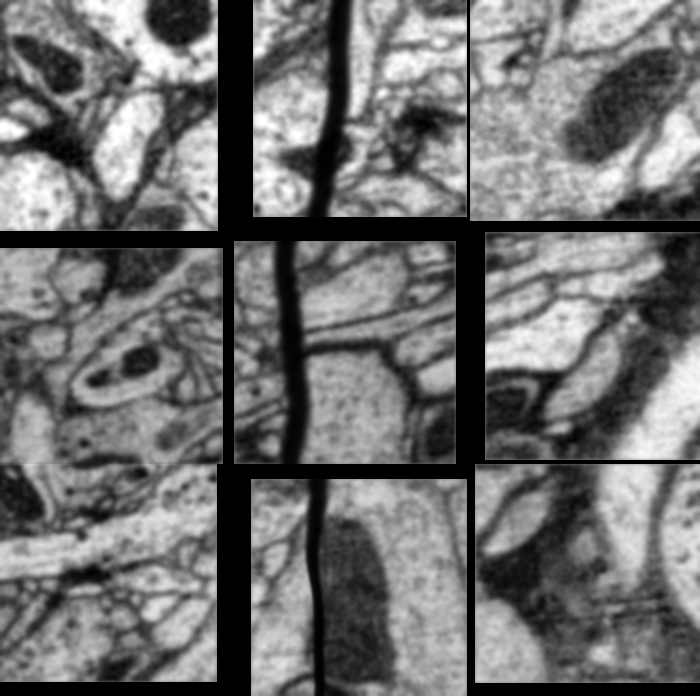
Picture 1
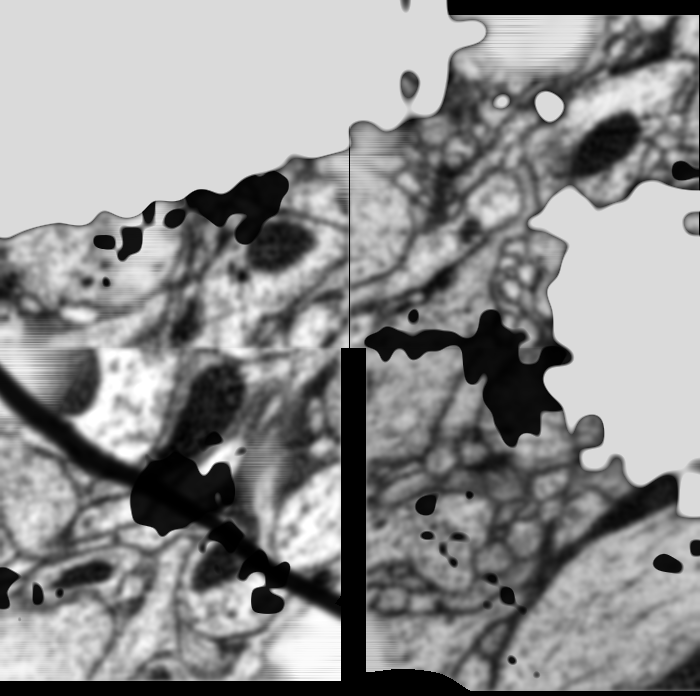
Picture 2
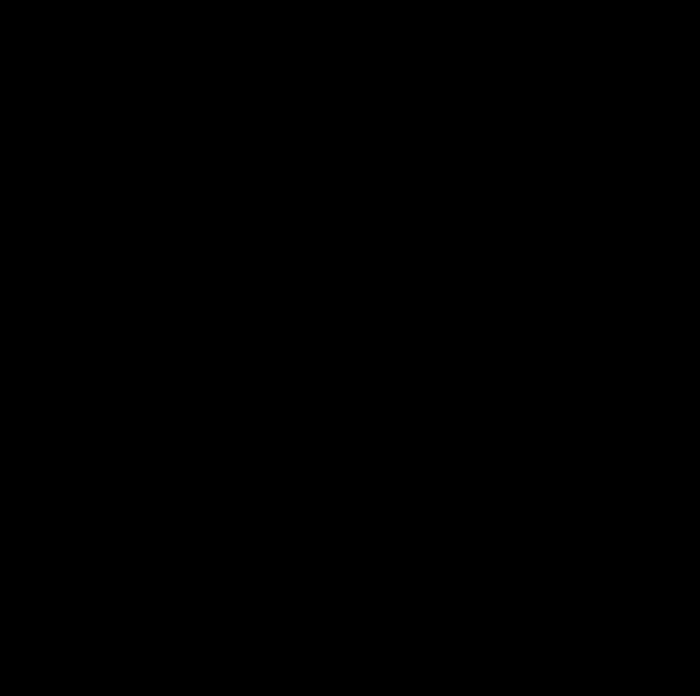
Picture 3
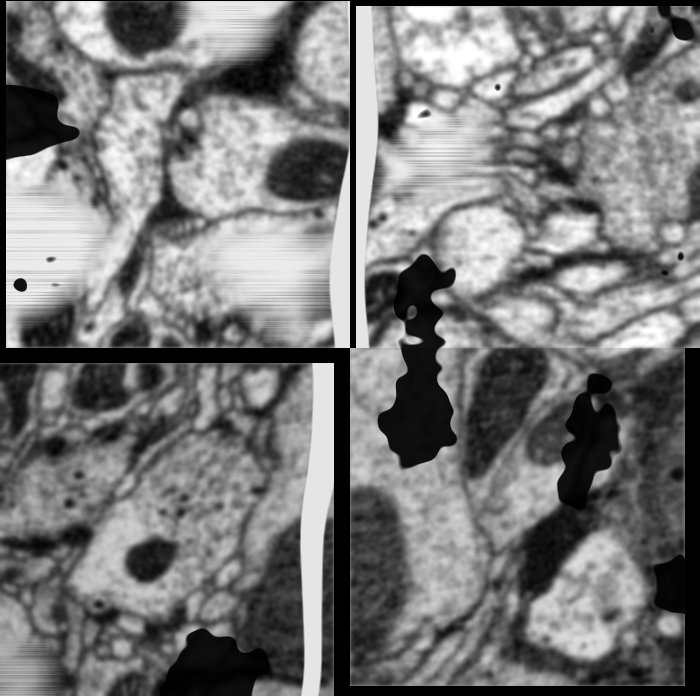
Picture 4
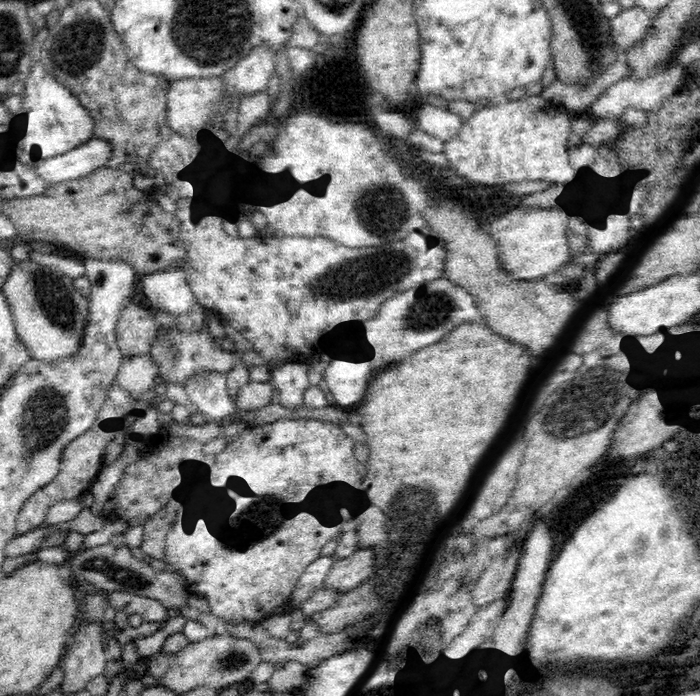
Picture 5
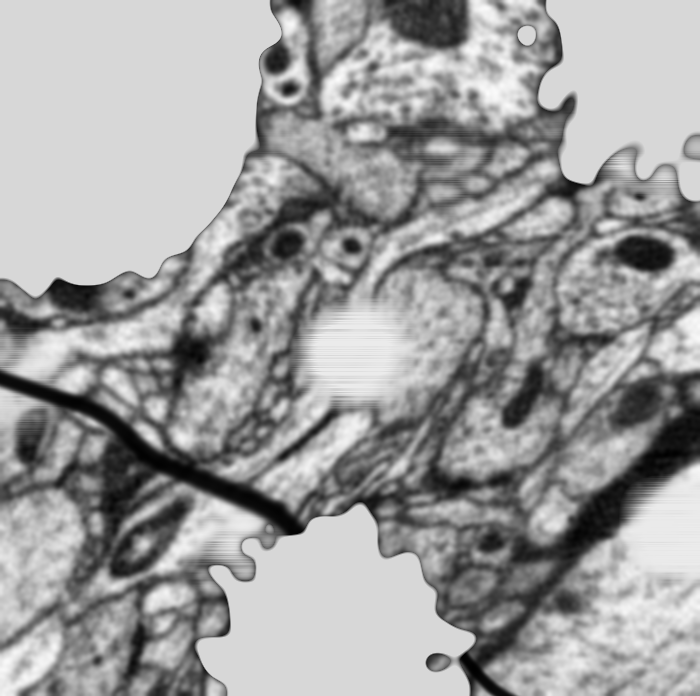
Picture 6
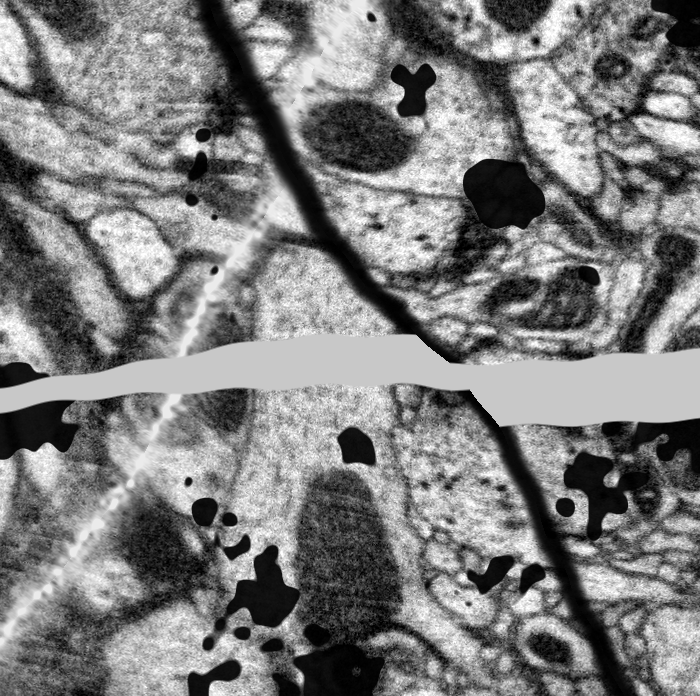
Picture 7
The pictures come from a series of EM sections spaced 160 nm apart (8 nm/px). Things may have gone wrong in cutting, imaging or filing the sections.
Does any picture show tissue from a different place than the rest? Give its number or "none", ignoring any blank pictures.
none

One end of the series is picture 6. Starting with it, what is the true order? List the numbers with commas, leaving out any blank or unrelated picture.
6, 2, 5, 4, 7, 1

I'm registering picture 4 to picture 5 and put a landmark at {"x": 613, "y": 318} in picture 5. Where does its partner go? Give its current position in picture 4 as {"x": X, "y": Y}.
{"x": 626, "y": 347}

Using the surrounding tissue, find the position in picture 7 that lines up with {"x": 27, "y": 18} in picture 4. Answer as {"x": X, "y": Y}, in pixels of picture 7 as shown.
{"x": 624, "y": 13}

